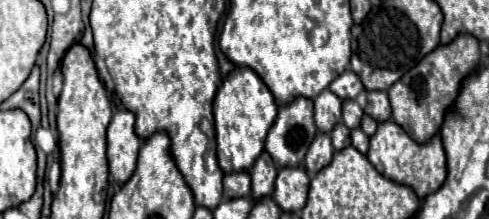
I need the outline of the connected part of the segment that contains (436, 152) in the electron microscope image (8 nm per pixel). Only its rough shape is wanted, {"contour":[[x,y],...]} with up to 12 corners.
{"contour":[[394,121],[370,137],[374,169],[420,201],[446,179],[436,135],[418,145]]}

